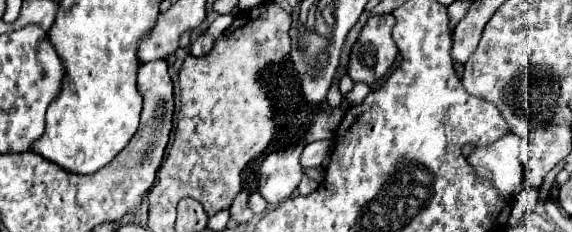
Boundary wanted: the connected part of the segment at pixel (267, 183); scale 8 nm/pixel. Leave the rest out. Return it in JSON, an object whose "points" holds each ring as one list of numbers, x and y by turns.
{"points":[[292,144,284,150,272,152,260,166,258,192,268,204,280,204,290,198,302,180,300,154,304,144]]}

